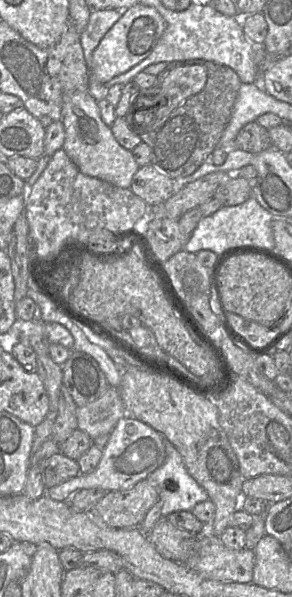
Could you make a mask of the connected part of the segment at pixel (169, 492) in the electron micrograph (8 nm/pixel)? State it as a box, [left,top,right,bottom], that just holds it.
[146,438,209,518]

